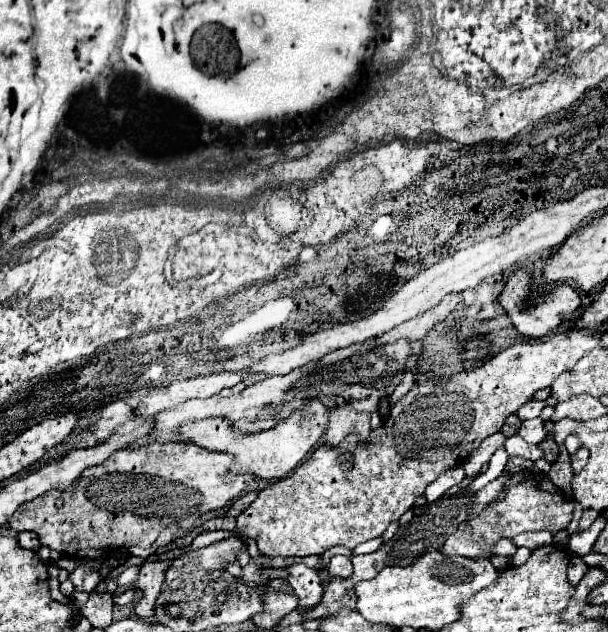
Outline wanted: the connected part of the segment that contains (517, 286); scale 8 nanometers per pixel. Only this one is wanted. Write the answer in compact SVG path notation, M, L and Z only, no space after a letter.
M516 271L514 275L510 275L510 279L500 295L500 303L506 309L506 313L510 315L512 323L520 335L526 335L530 339L542 339L550 331L558 329L564 319L576 319L580 313L580 307L582 307L582 299L570 285L558 287L550 295L538 295L532 291L530 277L532 277L532 273L528 273L528 271Z

